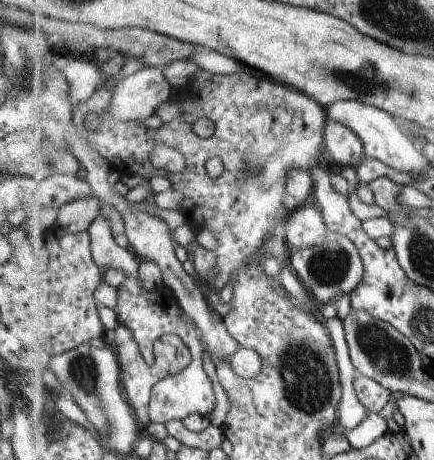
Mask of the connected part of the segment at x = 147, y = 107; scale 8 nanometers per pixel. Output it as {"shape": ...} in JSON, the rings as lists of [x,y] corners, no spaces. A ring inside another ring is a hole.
{"shape":[[[145,66],[134,76],[115,81],[112,88],[111,114],[121,121],[144,121],[170,101],[173,86],[166,80],[163,68]]]}

